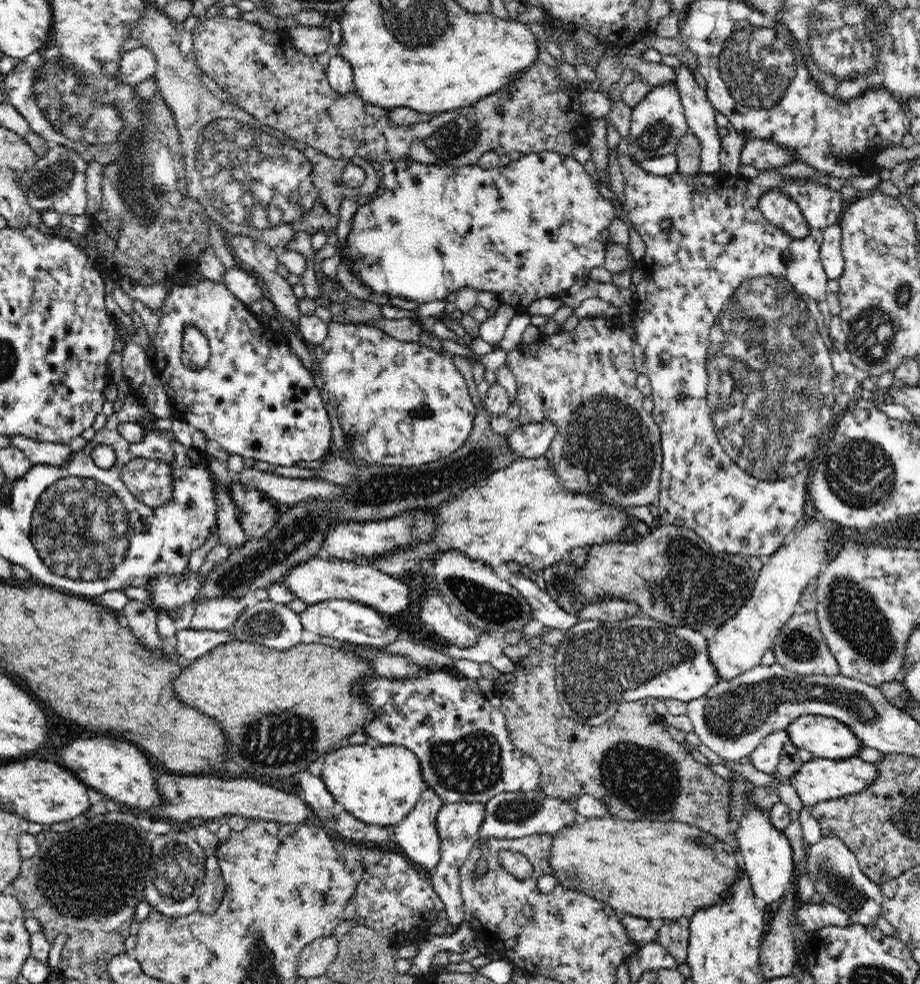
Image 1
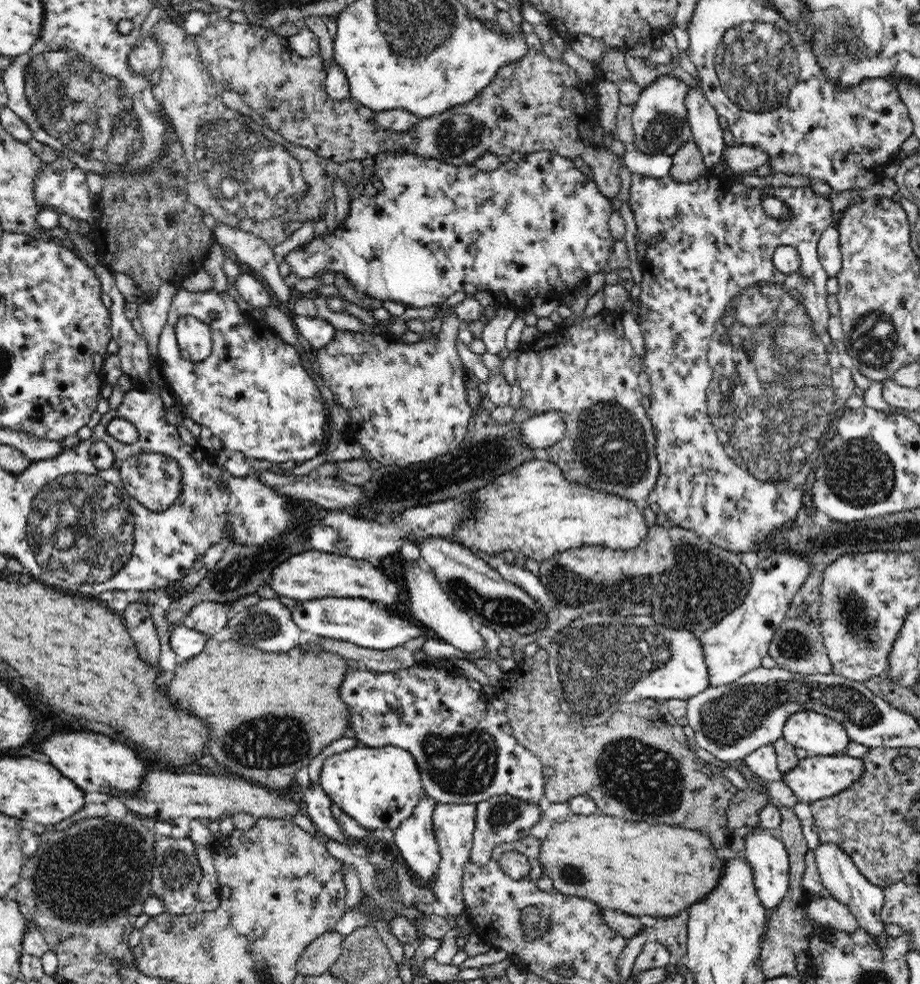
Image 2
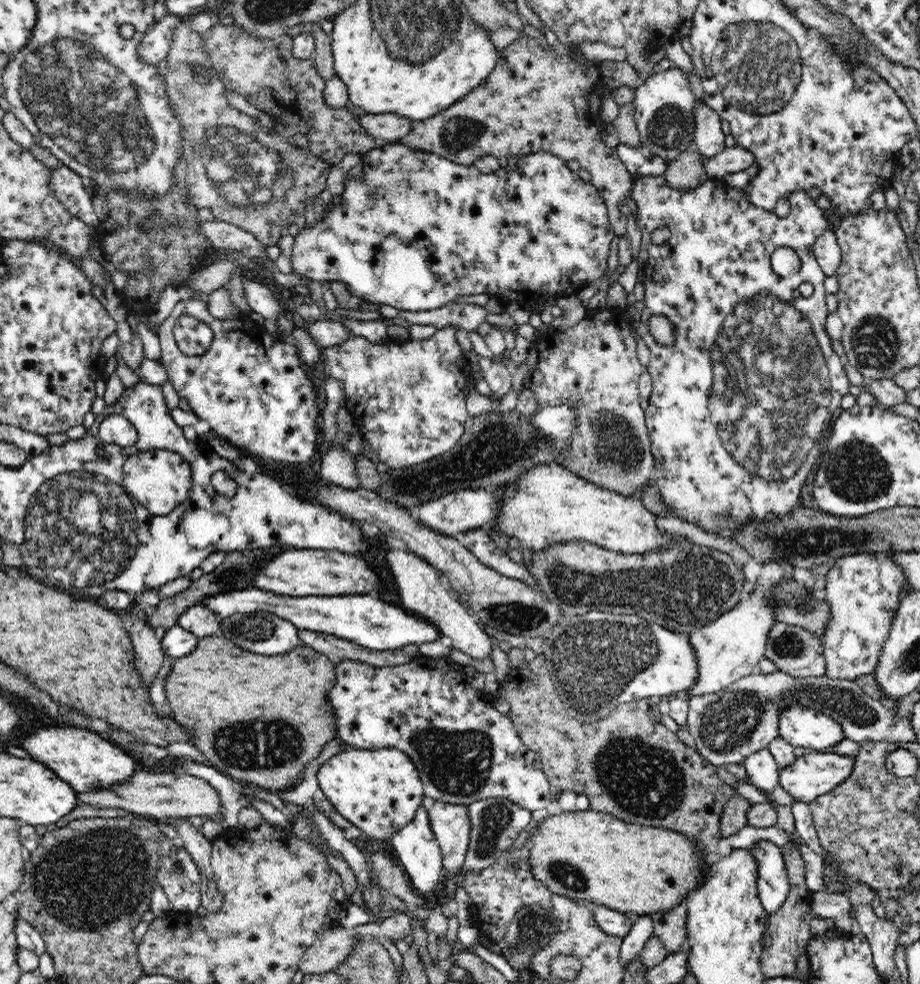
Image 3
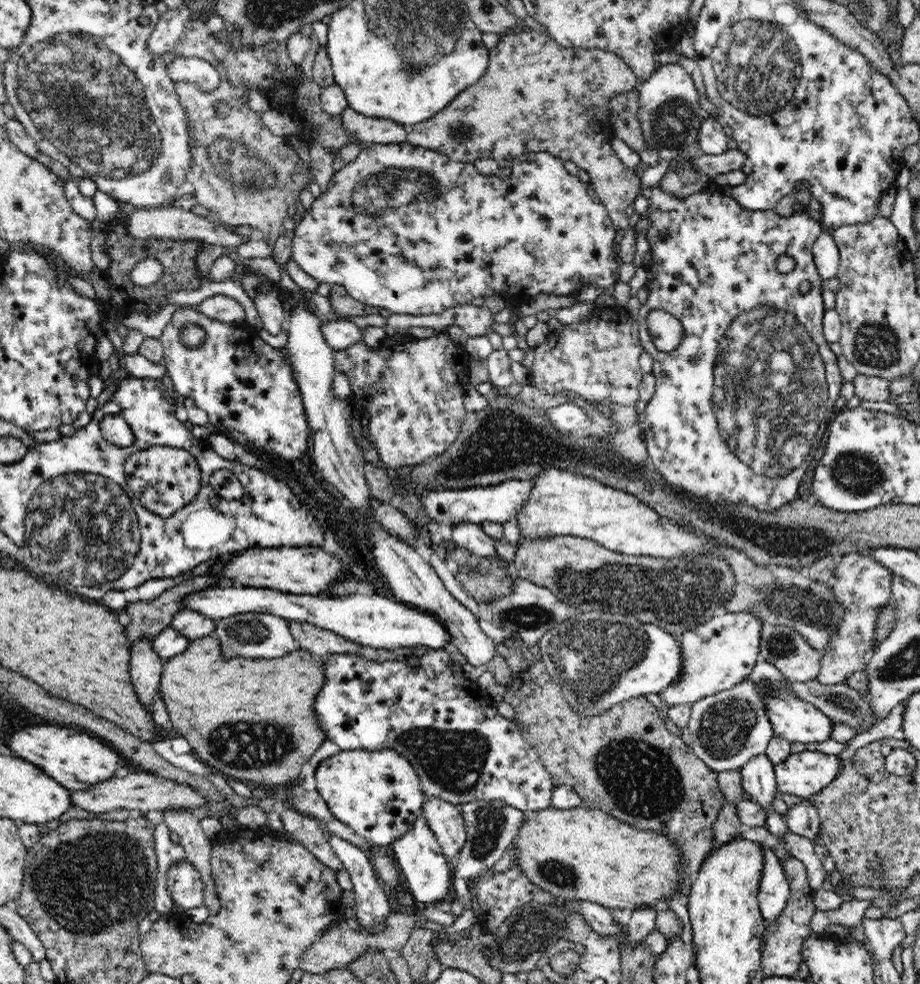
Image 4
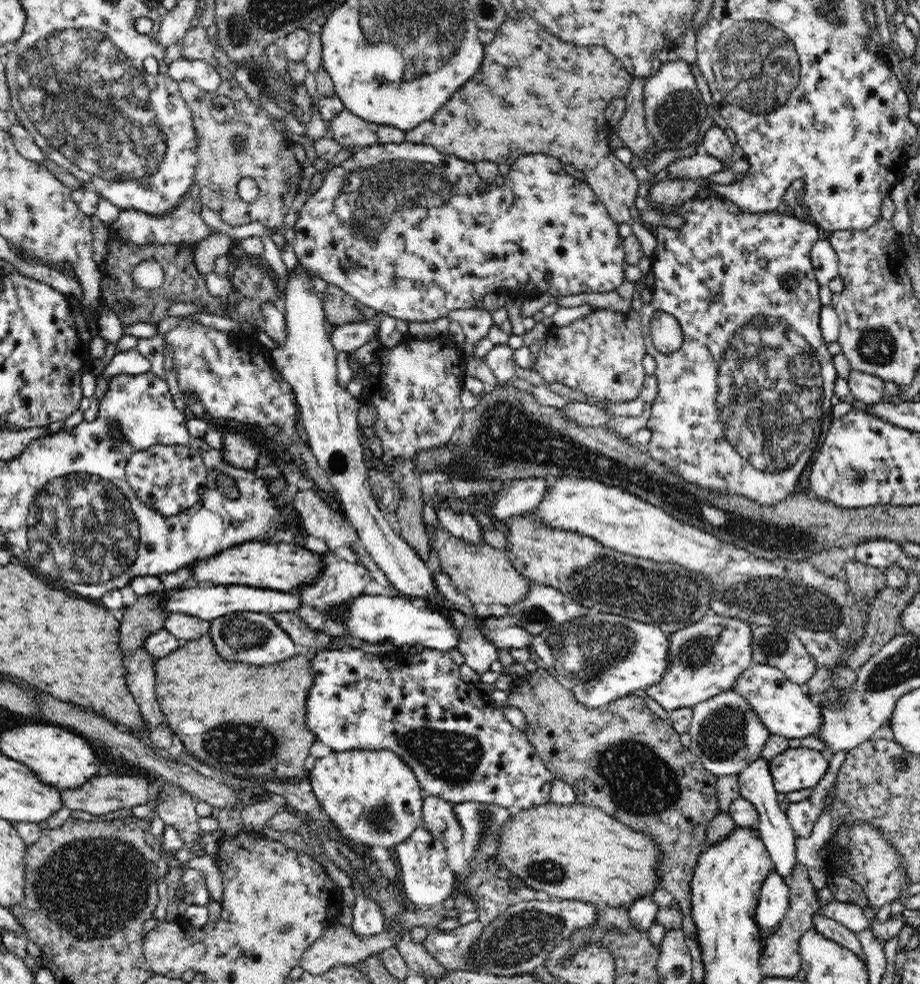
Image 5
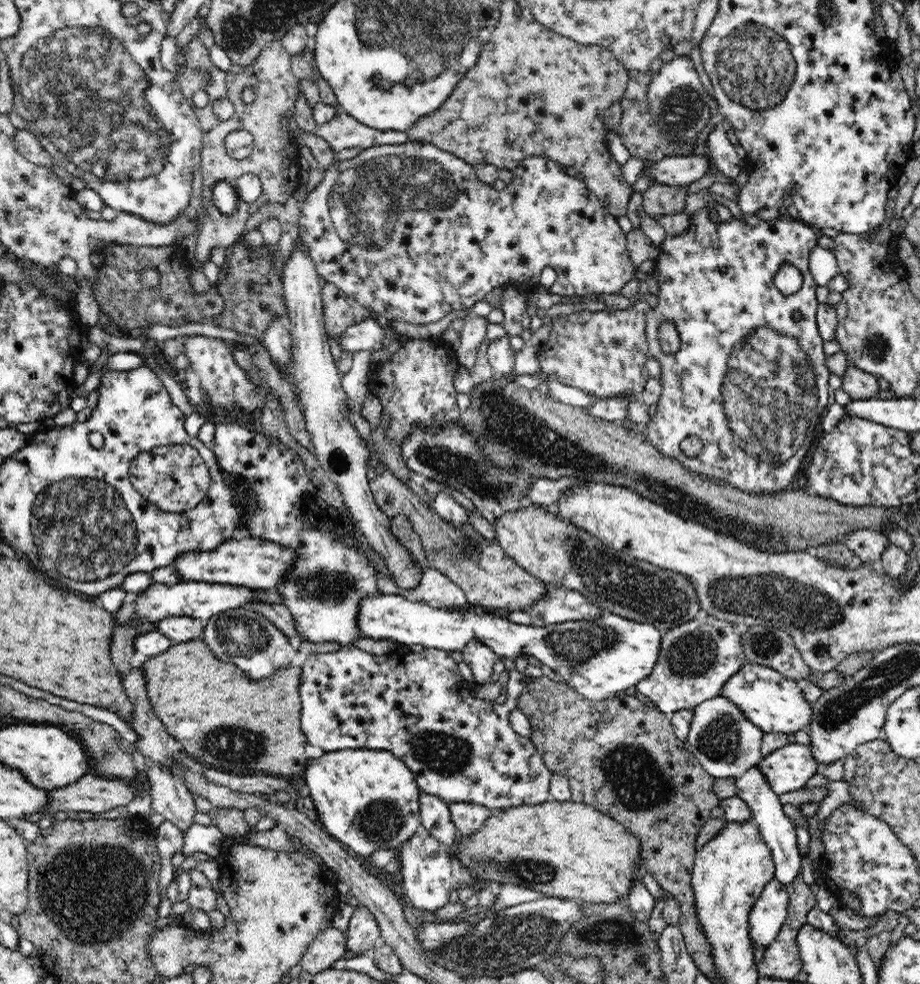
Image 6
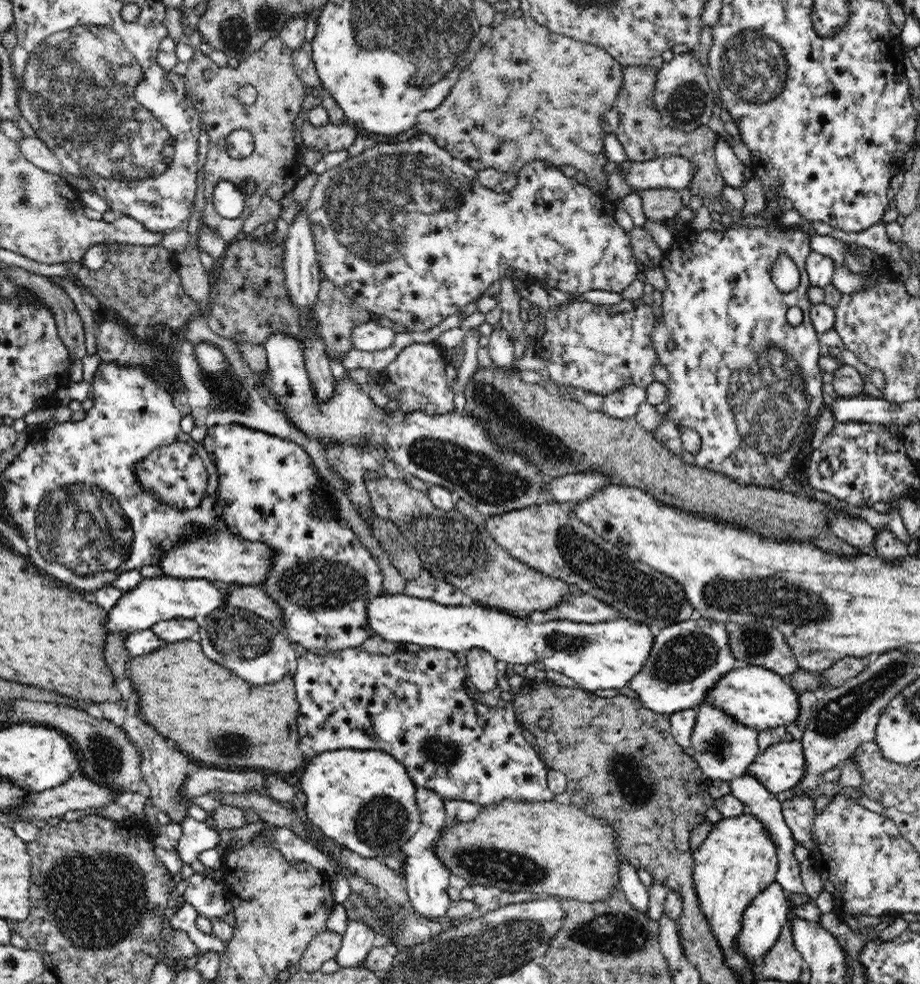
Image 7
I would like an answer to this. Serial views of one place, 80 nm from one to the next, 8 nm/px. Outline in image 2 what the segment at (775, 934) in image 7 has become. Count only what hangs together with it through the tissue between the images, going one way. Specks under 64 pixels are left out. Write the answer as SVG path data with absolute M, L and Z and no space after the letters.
M760 825L753 826L753 832L744 842L746 861L752 868L756 894L766 908L775 908L784 900L789 888L790 858L784 843L775 836L773 830L764 830Z

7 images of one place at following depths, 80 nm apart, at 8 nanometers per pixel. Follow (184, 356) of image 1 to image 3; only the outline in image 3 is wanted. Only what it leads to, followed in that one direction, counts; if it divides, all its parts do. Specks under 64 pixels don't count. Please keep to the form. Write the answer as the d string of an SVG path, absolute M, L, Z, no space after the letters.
M187 315L177 318L173 334L177 346L187 356L204 356L214 340L214 334L208 325Z

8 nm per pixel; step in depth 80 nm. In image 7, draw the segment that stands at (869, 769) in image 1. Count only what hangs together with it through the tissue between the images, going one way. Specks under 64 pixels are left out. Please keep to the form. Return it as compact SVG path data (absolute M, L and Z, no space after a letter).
M782 741L768 745L749 764L747 772L765 786L770 793L778 795L800 784L805 773L805 758L801 741Z

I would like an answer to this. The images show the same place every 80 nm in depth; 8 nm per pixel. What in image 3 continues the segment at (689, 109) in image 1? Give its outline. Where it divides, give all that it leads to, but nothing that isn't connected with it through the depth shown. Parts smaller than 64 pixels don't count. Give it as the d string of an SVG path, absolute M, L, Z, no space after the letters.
M700 99L694 107L693 147L704 157L716 156L726 148L720 116Z

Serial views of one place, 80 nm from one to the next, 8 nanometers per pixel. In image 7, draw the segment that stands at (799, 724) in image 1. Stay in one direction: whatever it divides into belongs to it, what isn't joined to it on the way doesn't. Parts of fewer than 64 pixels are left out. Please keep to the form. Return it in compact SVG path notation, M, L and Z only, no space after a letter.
M746 666L730 669L705 694L703 702L709 702L726 714L734 717L740 724L763 731L786 723L795 723L799 715L799 695L788 684L786 678L767 668Z

